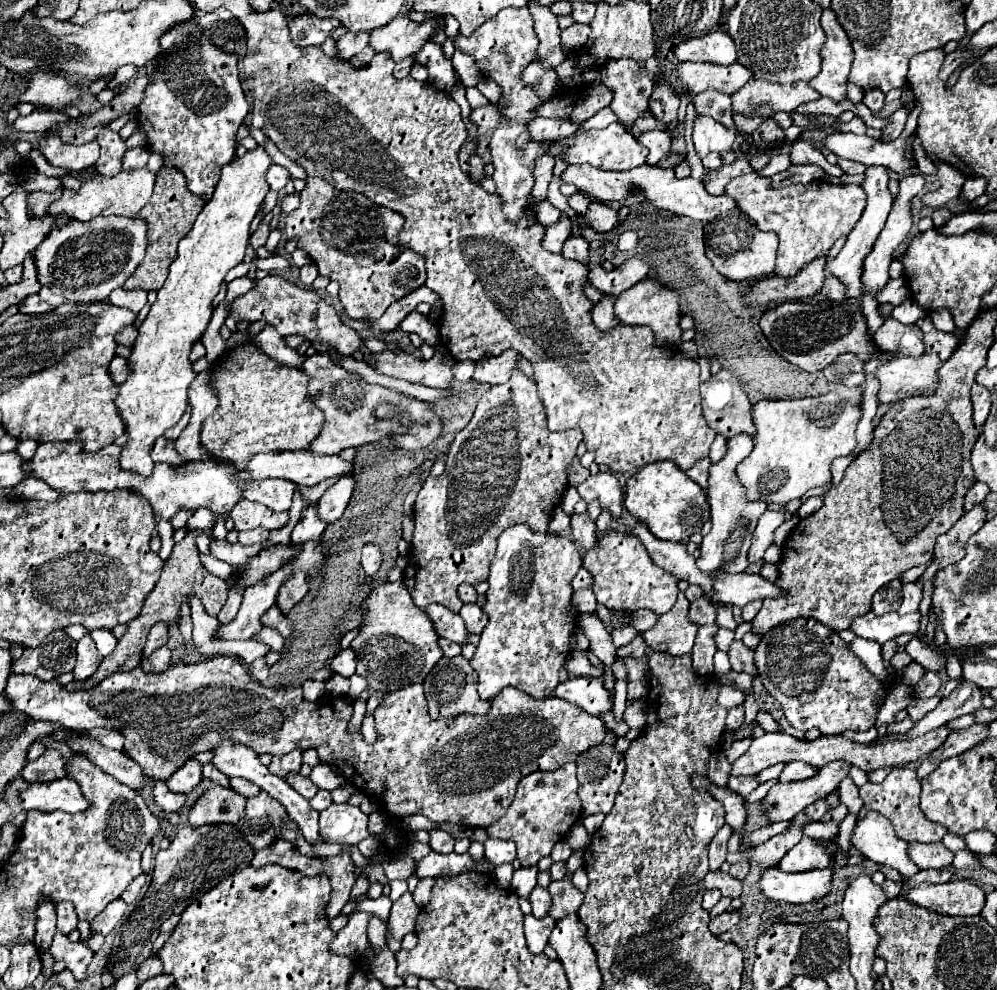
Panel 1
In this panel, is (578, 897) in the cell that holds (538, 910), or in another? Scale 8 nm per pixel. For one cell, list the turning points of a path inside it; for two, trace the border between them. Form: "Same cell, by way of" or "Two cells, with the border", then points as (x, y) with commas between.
Two cells, with the border (548, 889), (548, 892), (550, 892), (552, 897), (552, 905), (548, 910), (548, 915)

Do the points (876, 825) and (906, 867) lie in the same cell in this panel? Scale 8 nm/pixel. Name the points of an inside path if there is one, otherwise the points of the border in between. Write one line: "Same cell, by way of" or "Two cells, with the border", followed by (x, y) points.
Same cell, by way of (886, 848)

